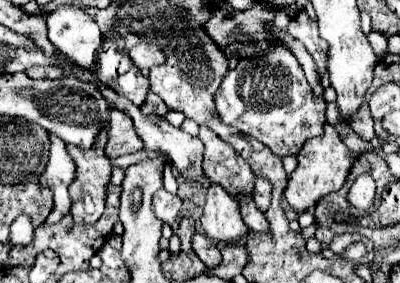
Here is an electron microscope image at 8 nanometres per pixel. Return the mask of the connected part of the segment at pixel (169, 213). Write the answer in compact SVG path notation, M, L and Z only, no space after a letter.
M159 188L153 194L153 210L157 212L157 218L161 218L167 224L173 224L181 210L181 198L169 194L165 188Z

